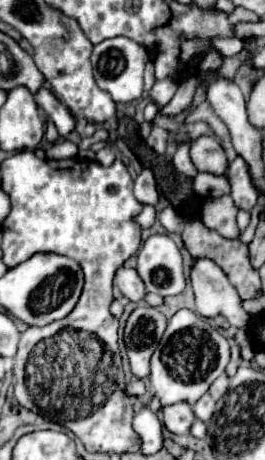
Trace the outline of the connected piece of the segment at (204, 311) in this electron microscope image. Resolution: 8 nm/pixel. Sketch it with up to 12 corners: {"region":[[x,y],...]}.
{"region":[[219,265],[191,269],[197,313],[245,327],[249,315]]}

